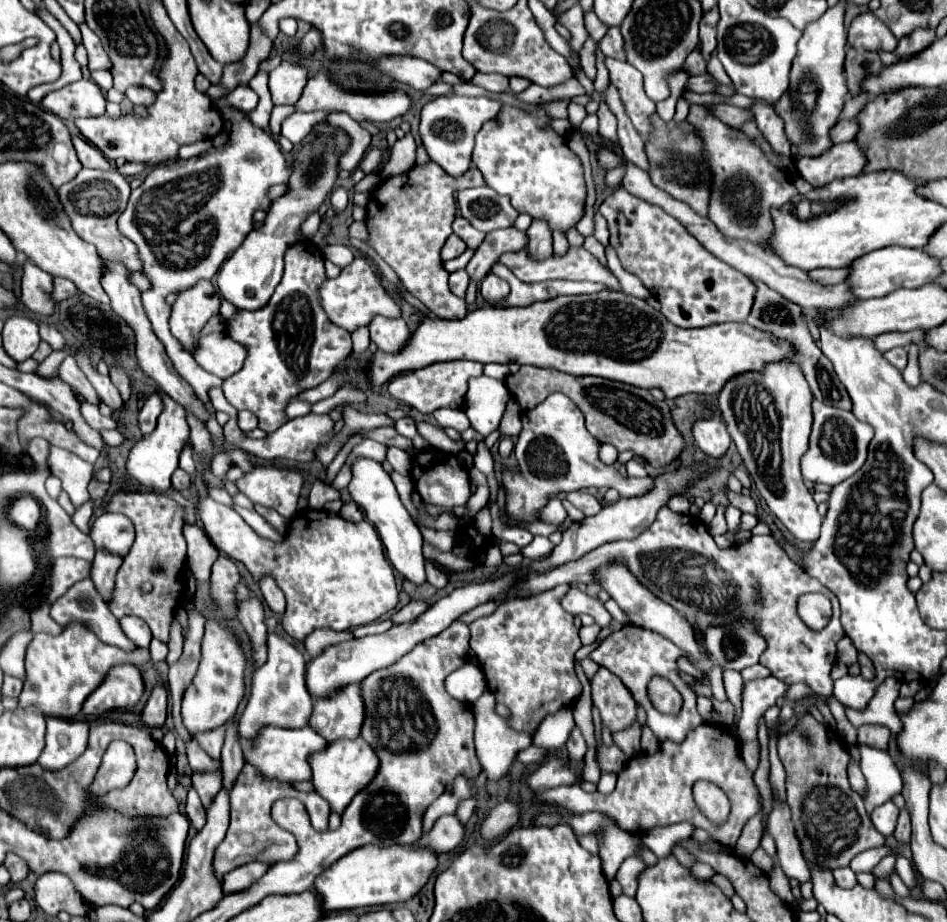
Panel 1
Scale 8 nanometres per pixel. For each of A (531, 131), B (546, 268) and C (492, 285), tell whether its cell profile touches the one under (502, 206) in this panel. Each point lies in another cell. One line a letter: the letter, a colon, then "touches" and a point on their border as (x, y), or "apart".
A: touches (503, 195)
B: apart
C: apart

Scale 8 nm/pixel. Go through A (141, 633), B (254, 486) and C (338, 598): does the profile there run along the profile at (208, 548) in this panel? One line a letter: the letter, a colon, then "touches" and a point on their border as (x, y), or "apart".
A: apart
B: apart
C: touches (210, 541)

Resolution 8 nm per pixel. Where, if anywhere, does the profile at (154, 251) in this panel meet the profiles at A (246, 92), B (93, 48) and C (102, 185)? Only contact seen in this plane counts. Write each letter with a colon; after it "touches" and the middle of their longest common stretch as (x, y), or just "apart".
A: touches (237, 109)
B: apart
C: touches (127, 236)

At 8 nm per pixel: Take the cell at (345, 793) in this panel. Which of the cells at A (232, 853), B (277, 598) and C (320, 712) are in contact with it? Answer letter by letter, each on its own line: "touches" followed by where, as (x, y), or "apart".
A: touches (323, 798)
B: apart
C: touches (344, 738)

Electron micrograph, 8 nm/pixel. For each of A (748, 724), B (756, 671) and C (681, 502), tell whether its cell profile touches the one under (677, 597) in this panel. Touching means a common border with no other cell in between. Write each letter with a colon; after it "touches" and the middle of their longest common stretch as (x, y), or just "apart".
A: touches (780, 678)
B: touches (766, 667)
C: touches (675, 512)

